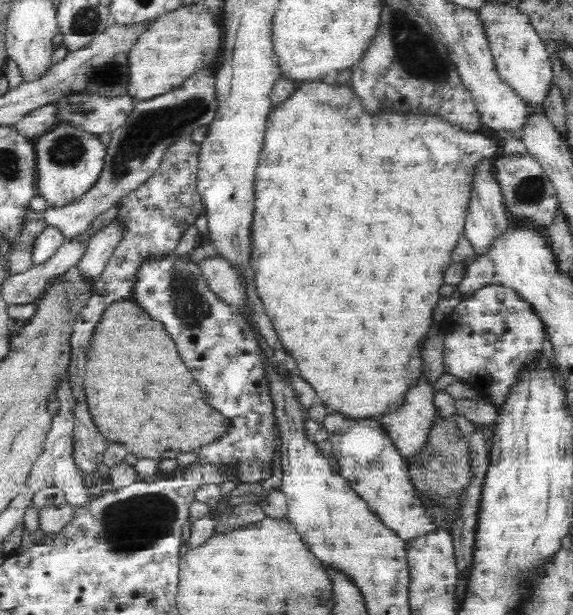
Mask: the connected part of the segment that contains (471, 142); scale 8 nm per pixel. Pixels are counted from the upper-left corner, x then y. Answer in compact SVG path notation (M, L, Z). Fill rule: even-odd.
M324 78L318 81L305 81L306 84L302 81L302 86L298 86L298 90L294 90L294 92L290 94L288 100L284 100L276 104L276 106L273 106L268 116L265 142L263 150L261 151L254 181L256 210L254 210L254 226L252 226L254 248L251 258L251 268L255 272L254 280L257 288L256 292L263 302L266 314L272 321L272 328L274 328L278 336L282 339L282 344L286 347L286 350L296 358L299 373L315 388L317 397L322 400L327 411L336 410L344 414L346 418L352 419L377 418L380 414L386 414L386 412L390 411L394 407L394 404L396 404L396 400L398 400L410 386L414 386L414 382L416 382L418 376L420 376L420 370L418 370L418 368L420 368L420 344L422 344L422 340L424 340L426 334L428 334L430 320L432 320L432 310L434 310L436 302L442 298L438 290L440 290L440 286L445 283L444 272L446 272L446 268L452 263L450 254L456 246L458 238L460 238L460 234L462 234L465 226L466 206L468 206L468 188L470 188L470 175L468 174L472 174L472 166L474 166L480 158L497 158L502 155L505 139L500 141L499 139L496 140L496 138L488 138L488 136L484 136L484 134L480 134L477 131L470 132L464 130L460 126L450 124L450 122L446 121L446 119L442 118L440 115L422 113L420 108L394 110L394 108L390 108L390 106L384 106L384 108L378 108L376 112L368 112L368 110L364 108L362 100L358 98L358 94L356 94L350 86L344 86L344 84L332 86L332 84L328 84L328 80L331 80L331 78Z

